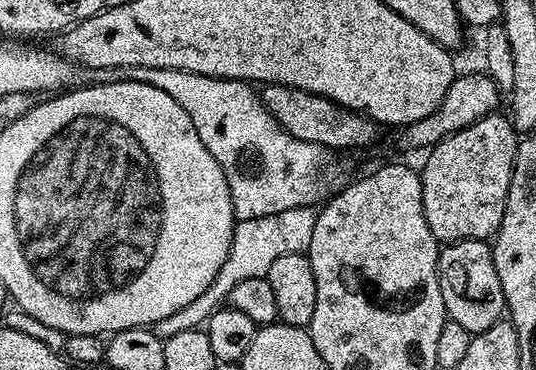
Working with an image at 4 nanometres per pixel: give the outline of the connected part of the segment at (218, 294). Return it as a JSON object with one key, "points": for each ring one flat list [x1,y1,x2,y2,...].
{"points":[[308,206,306,208,290,208,289,211,276,212,274,215,266,215,259,219,237,222,233,226,230,251,213,283,193,302,170,315,174,321,172,335,205,324,216,309,227,300,230,291,238,283,242,283,245,279,267,276,271,263,274,263,274,260,279,256,307,252,311,236,314,235,316,215,317,210,313,206]]}

